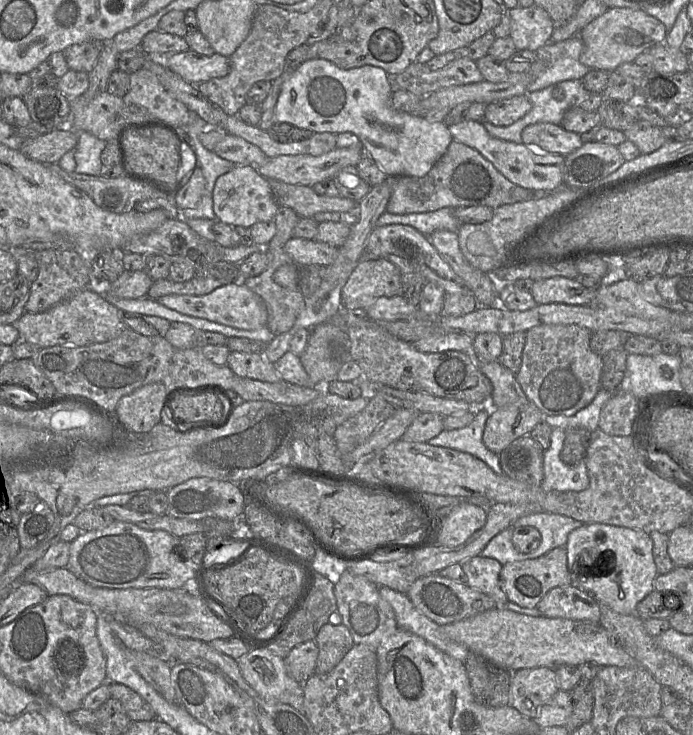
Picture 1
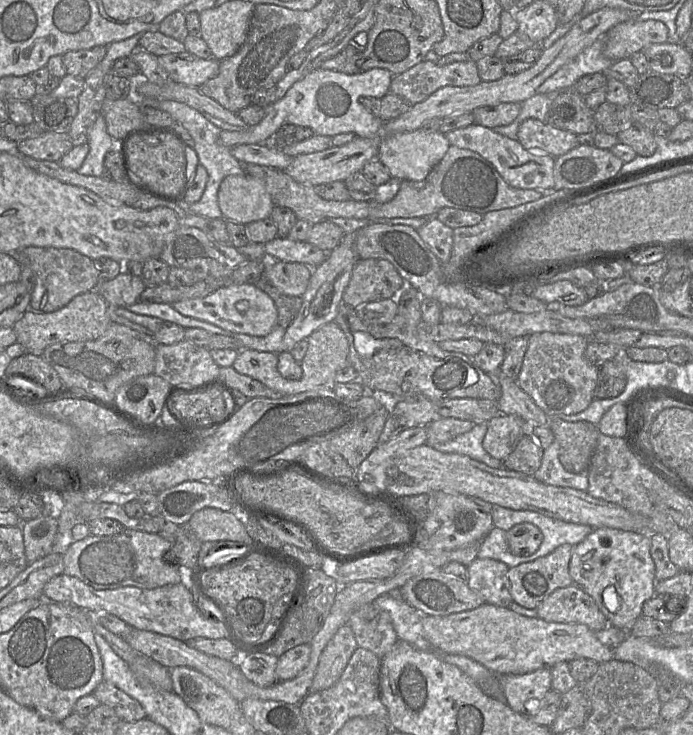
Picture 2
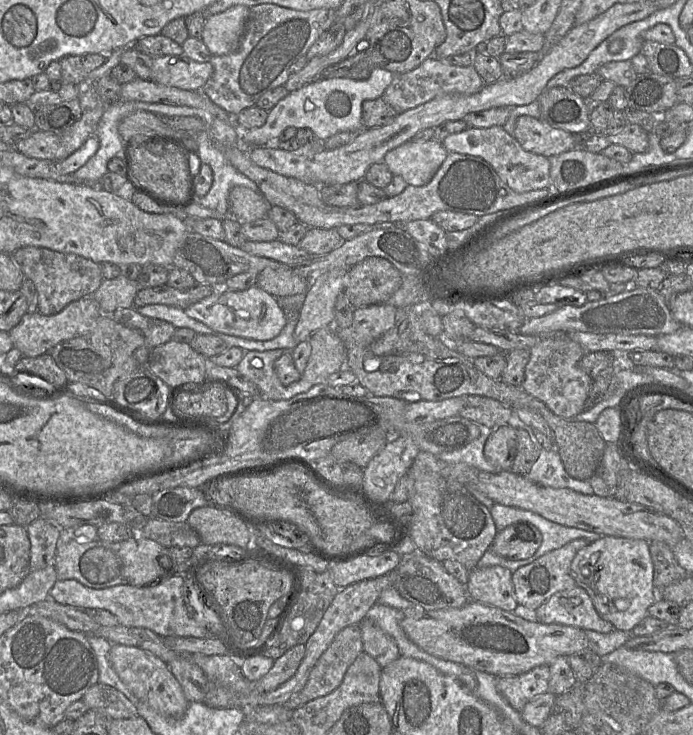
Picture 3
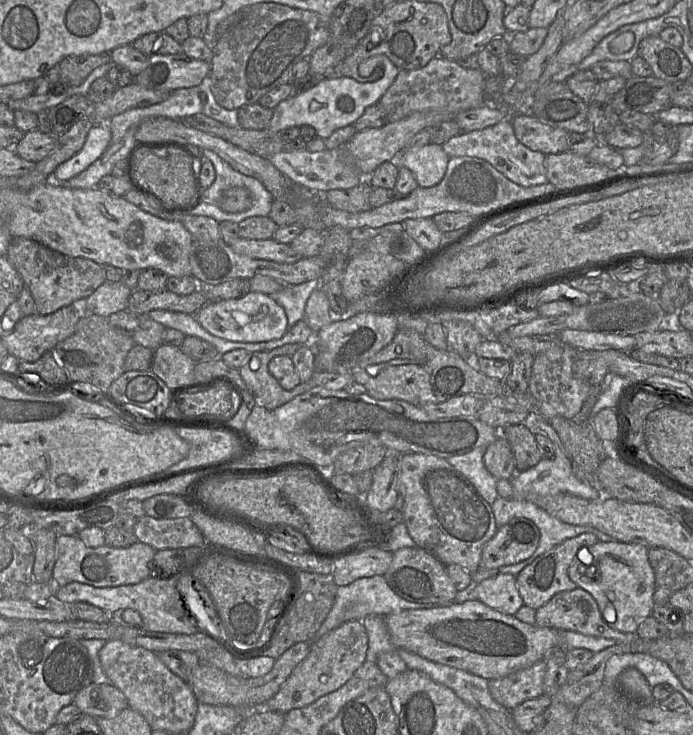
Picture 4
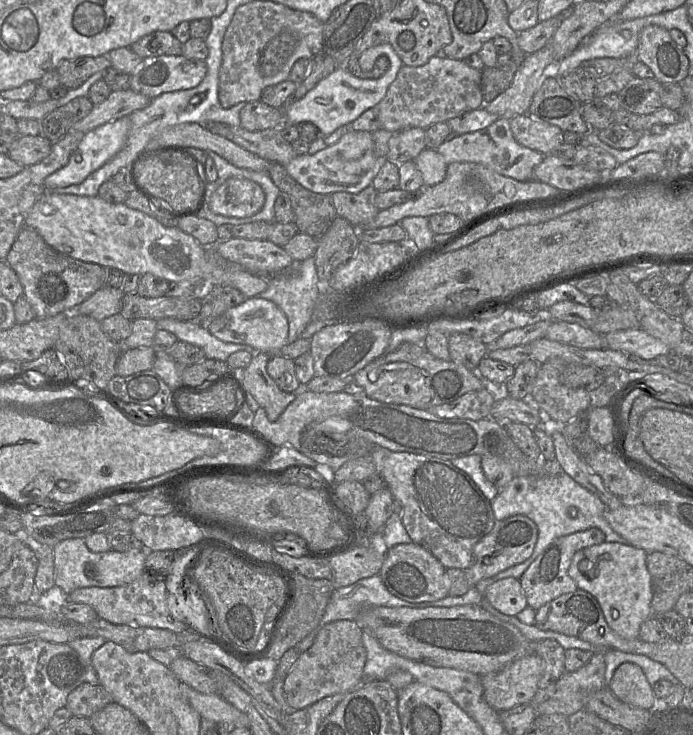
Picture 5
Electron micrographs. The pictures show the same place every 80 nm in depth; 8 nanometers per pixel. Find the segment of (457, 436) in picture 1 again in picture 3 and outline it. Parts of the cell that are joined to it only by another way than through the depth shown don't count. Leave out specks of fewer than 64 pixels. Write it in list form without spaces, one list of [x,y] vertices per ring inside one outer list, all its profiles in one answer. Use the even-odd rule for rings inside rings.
[[[486,426],[481,427],[482,433],[480,436],[466,446],[452,452],[443,452],[436,456],[448,463],[465,463],[481,471],[499,472],[500,470],[488,462],[484,455],[485,443],[493,430],[488,429]]]

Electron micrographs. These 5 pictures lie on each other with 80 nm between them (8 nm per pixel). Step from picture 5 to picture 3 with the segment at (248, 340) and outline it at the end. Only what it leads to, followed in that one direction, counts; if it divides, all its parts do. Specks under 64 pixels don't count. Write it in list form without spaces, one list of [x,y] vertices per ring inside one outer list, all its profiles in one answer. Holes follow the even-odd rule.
[[[257,285],[243,291],[217,288],[213,294],[192,304],[184,311],[189,317],[202,322],[214,331],[258,341],[275,338],[287,323],[277,298]]]

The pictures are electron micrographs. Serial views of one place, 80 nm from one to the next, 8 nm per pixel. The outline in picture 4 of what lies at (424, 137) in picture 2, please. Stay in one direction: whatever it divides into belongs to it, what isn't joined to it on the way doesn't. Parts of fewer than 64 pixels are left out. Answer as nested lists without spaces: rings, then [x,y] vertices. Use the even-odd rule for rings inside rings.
[[[429,143],[419,148],[403,150],[397,156],[397,166],[409,169],[418,186],[428,188],[442,181],[449,159],[442,145]]]

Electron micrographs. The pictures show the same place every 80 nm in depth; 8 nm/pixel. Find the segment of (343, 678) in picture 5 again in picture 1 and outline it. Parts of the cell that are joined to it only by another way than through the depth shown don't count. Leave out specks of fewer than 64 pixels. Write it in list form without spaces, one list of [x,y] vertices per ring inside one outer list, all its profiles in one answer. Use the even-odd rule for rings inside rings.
[[[330,622],[322,626],[315,641],[319,649],[315,674],[319,675],[331,672],[354,646],[353,638],[347,627]]]

